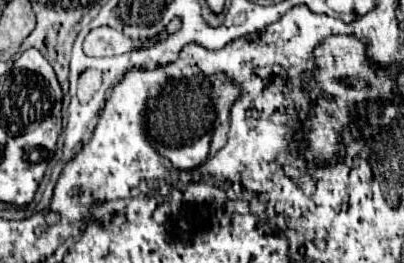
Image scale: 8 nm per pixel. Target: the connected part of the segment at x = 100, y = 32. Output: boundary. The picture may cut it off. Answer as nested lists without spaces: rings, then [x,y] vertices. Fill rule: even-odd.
[[[111,27],[91,29],[89,35],[85,37],[85,43],[83,43],[85,53],[93,55],[93,57],[101,57],[107,53],[125,53],[125,51],[131,51],[139,45],[145,45],[145,43],[137,43]]]

